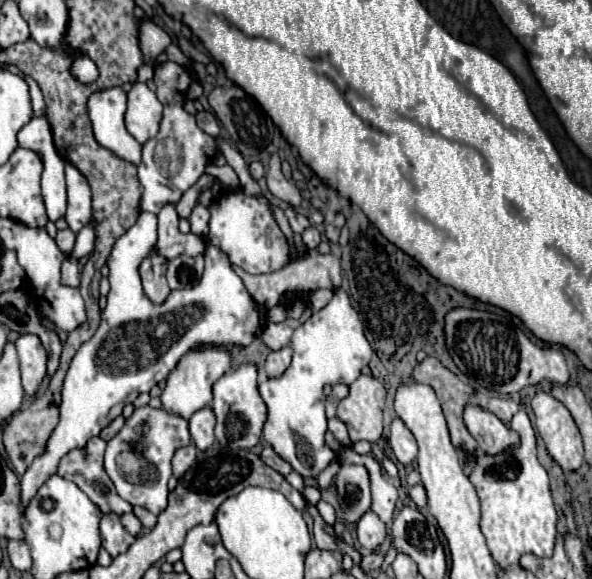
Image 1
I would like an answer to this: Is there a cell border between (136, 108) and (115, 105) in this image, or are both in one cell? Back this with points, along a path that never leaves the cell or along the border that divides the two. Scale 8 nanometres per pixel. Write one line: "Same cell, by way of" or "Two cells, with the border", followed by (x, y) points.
Two cells, with the border (127, 94), (125, 125), (127, 131), (142, 144)

